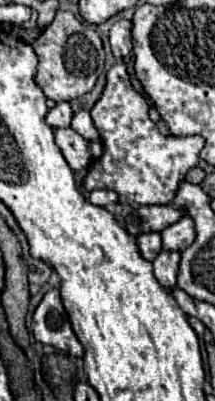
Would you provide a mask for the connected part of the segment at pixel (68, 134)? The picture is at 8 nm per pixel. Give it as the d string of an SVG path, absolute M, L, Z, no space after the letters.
M58 128L56 132L56 144L60 146L66 162L74 172L86 170L92 164L92 154L90 154L90 140L82 138L76 130L72 128Z

